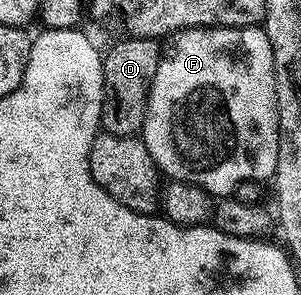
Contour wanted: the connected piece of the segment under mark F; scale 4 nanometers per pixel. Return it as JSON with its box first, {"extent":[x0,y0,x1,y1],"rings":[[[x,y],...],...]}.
{"extent":[142,26,280,196],"rings":[[[194,26],[171,35],[163,43],[158,72],[154,72],[154,84],[148,93],[148,111],[144,117],[142,141],[146,144],[152,159],[156,161],[157,167],[169,179],[200,186],[207,194],[213,196],[231,195],[238,188],[238,184],[246,180],[264,182],[271,179],[276,173],[278,164],[280,129],[278,128],[278,104],[274,92],[274,52],[270,52],[270,40],[266,32],[260,26]]]}

